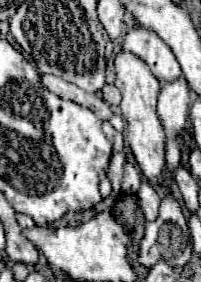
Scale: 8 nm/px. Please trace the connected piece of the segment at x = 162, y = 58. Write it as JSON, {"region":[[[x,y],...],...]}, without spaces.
{"region":[[[145,28],[129,30],[123,42],[123,50],[141,58],[161,84],[173,82],[183,76],[181,66],[175,60],[171,48],[151,30],[145,30]]]}

